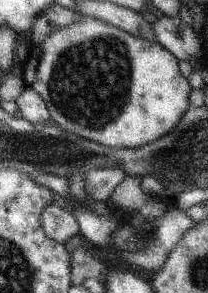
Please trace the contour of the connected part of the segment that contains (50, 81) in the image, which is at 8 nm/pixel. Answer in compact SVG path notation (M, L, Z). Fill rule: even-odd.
M88 16L82 17L79 21L53 32L40 45L32 47L30 56L23 63L21 76L26 85L34 89L44 99L48 112L51 114L51 123L57 124L62 130L76 136L112 148L142 148L144 145L158 140L179 124L180 119L189 108L190 83L180 72L179 60L166 47L163 47L159 42L147 41L140 36L129 35L126 31L122 31L122 29L112 26L110 23Z

